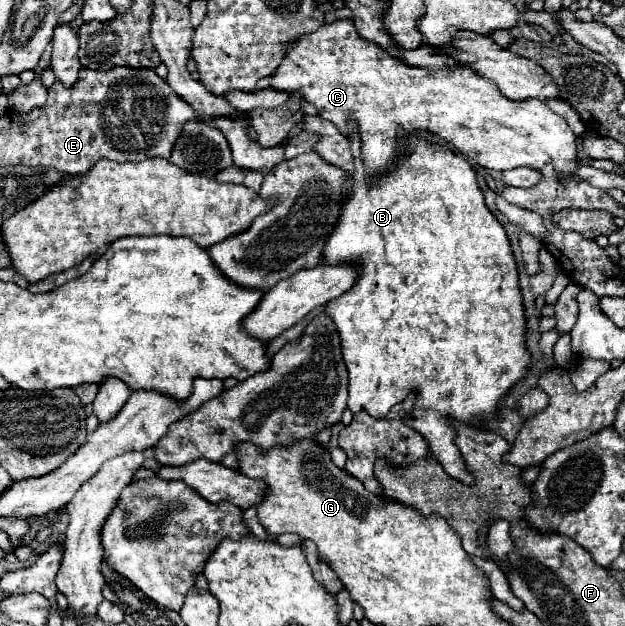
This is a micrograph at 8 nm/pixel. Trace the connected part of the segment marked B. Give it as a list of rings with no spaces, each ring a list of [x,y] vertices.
[[[420,140],[416,152],[410,152],[410,156],[398,158],[394,172],[376,178],[376,182],[372,186],[368,186],[364,176],[354,174],[354,192],[342,204],[342,216],[338,220],[338,226],[334,228],[330,240],[324,246],[324,262],[326,264],[354,262],[360,266],[358,282],[348,292],[344,292],[342,296],[338,296],[336,300],[332,300],[326,306],[326,314],[334,320],[336,328],[340,332],[340,338],[342,338],[342,356],[344,356],[344,364],[346,364],[348,376],[350,376],[350,380],[348,380],[348,394],[350,394],[348,408],[354,414],[360,410],[366,410],[372,418],[378,420],[378,418],[384,418],[394,404],[404,402],[410,392],[416,392],[414,410],[412,410],[410,419],[403,416],[404,421],[410,425],[412,430],[422,434],[422,438],[428,442],[432,456],[442,464],[442,468],[446,470],[448,476],[452,476],[454,480],[460,480],[462,484],[474,484],[474,476],[468,472],[464,458],[462,458],[458,446],[454,444],[456,430],[450,424],[450,420],[474,424],[474,420],[482,422],[482,420],[496,418],[498,416],[498,402],[510,392],[510,388],[514,384],[518,384],[528,374],[532,354],[526,348],[526,314],[524,314],[524,304],[522,304],[516,260],[514,260],[504,226],[496,220],[496,216],[484,204],[484,196],[476,184],[476,172],[470,166],[470,162],[466,158],[454,154],[446,146],[432,146],[432,144]]]

